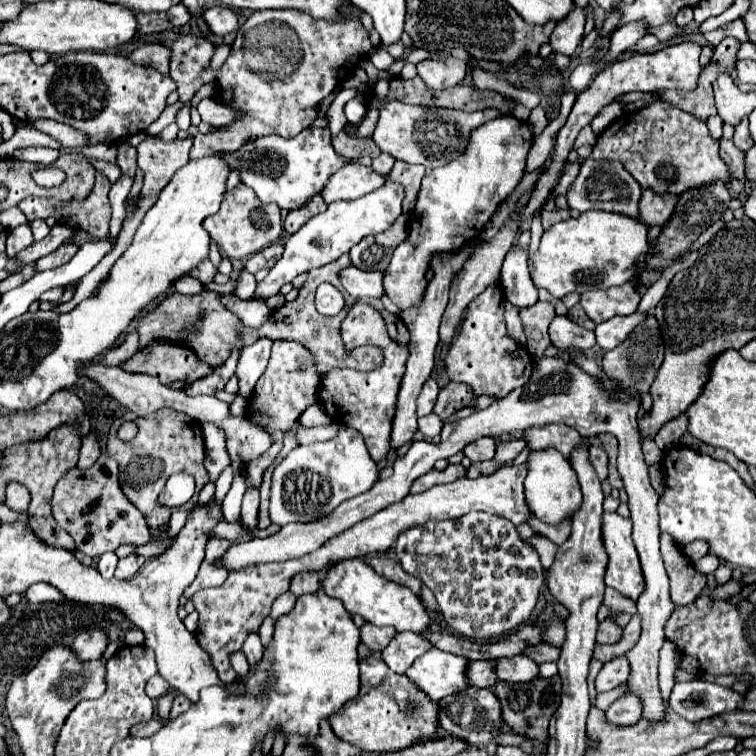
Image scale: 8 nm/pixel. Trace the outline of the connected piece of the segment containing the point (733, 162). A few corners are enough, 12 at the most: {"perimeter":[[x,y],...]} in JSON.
{"perimeter":[[720,140],[720,158],[732,174],[732,196],[744,188],[744,152]]}

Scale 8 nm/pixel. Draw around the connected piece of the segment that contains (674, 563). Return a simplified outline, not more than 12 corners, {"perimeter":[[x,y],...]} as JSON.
{"perimeter":[[660,536],[660,550],[676,606],[690,604],[706,586],[678,544]]}

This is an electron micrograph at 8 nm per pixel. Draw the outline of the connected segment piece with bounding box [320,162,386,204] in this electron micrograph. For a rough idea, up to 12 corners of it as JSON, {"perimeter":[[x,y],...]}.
{"perimeter":[[348,162],[328,178],[326,204],[354,200],[380,188],[386,178]]}

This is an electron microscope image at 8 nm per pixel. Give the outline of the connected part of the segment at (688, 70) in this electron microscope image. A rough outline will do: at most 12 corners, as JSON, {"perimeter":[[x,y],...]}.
{"perimeter":[[680,42],[634,54],[594,76],[556,136],[522,218],[558,182],[578,132],[618,94],[694,90],[700,46]]}

